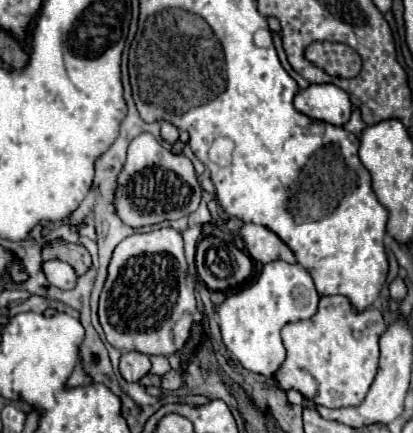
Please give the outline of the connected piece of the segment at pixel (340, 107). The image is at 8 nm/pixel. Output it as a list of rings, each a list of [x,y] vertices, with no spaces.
[[[310,84],[308,88],[298,90],[294,106],[314,120],[330,122],[336,126],[348,122],[352,112],[350,96],[332,84]]]

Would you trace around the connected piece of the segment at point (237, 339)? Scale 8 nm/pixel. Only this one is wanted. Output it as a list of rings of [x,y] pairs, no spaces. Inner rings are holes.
[[[284,260],[270,262],[264,266],[256,282],[240,288],[218,306],[224,346],[246,370],[270,378],[286,358],[280,330],[288,322],[312,318],[318,310],[318,300],[320,296],[308,270],[300,264],[288,264]]]

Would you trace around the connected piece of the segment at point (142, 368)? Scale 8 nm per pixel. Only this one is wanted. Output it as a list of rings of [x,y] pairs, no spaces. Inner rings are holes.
[[[124,352],[120,358],[120,374],[126,382],[138,382],[150,370],[150,360],[140,352]]]

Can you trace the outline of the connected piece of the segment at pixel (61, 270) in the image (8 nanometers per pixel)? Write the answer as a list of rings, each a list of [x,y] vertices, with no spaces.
[[[58,259],[44,261],[42,265],[47,280],[54,286],[70,290],[76,285],[77,275],[67,263]]]

